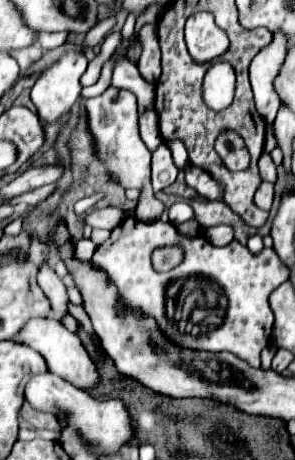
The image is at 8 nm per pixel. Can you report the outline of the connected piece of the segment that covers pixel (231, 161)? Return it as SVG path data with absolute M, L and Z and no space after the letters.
M224 132L218 136L216 140L216 150L220 154L222 160L226 160L228 170L238 172L238 170L246 170L250 156L248 150L242 142L242 138L236 132Z

